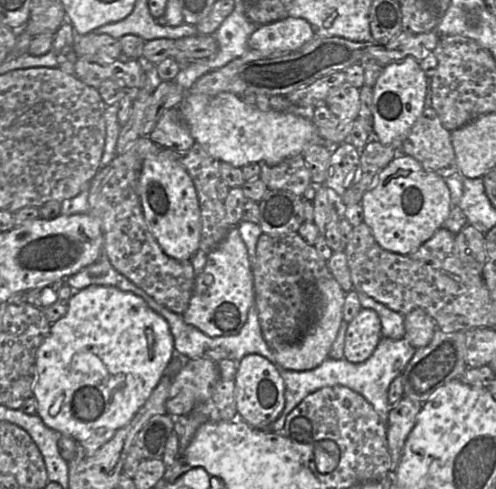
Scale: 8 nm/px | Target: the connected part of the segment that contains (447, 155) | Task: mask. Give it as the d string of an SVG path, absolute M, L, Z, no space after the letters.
M425 107L408 136L402 142L402 153L412 156L419 161L424 169L435 172L443 178L460 175L458 174L459 167L452 145L451 132L443 126L433 107Z

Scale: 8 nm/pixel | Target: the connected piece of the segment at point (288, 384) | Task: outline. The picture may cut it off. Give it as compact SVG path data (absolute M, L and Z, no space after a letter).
M381 337L373 354L364 362L352 363L345 358L336 360L326 358L316 368L305 371L293 371L276 364L285 383L285 407L280 416L268 426L254 426L265 432L280 431L284 428L288 414L310 393L327 386L345 386L361 394L374 408L380 420L385 424L392 406L388 402L390 383L405 370L416 349L405 339Z

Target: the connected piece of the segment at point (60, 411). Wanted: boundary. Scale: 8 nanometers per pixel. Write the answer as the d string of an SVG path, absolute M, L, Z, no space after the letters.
M90 285L74 291L69 300L66 314L51 324L50 332L36 353L37 379L33 387L33 396L37 399L37 414L49 428L72 437L77 443L86 447L100 447L108 442L115 433L130 422L138 410L145 404L153 389L164 375L174 352L174 339L168 322L152 310L144 299L112 286Z

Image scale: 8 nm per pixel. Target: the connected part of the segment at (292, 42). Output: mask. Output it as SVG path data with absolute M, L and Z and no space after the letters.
M287 17L261 25L249 37L250 50L265 54L291 52L315 37L312 26L302 18Z

